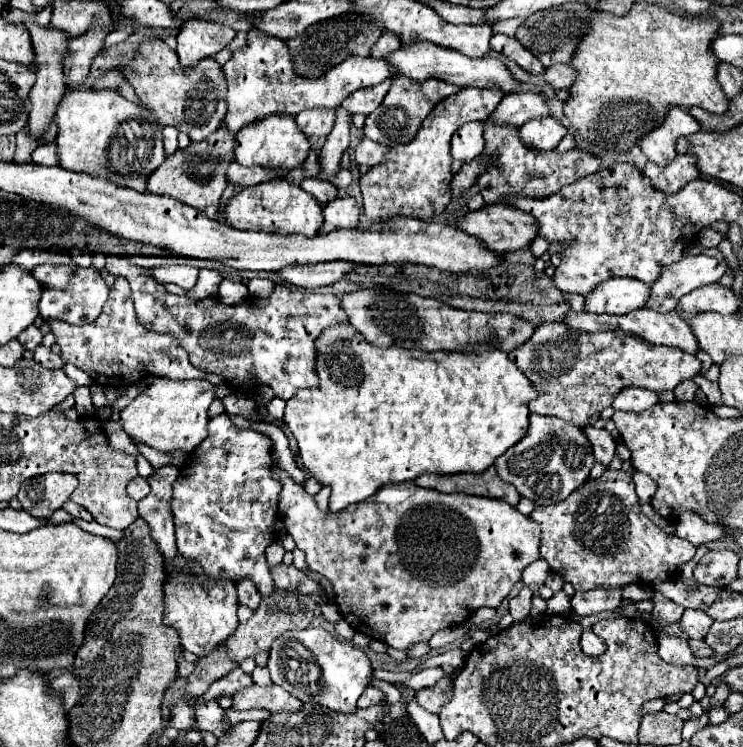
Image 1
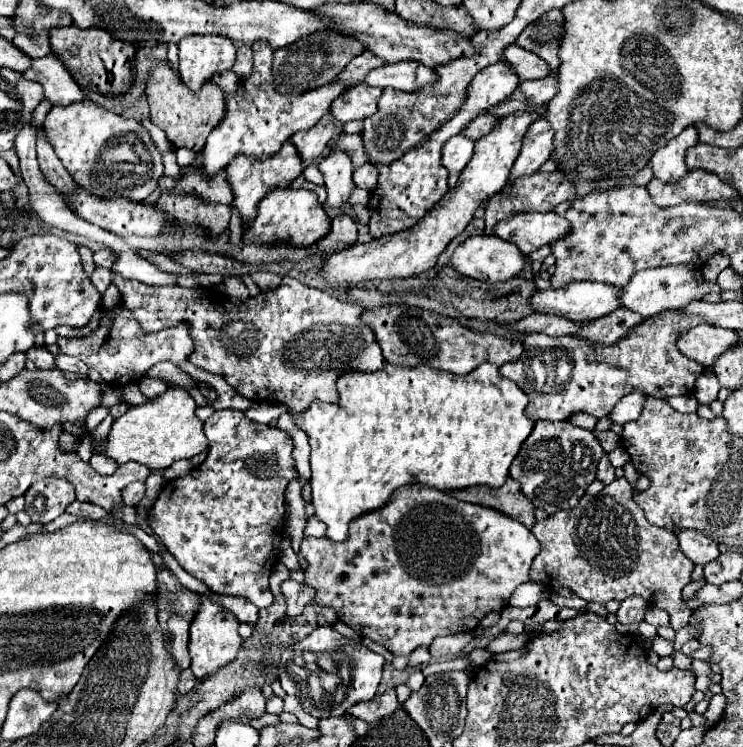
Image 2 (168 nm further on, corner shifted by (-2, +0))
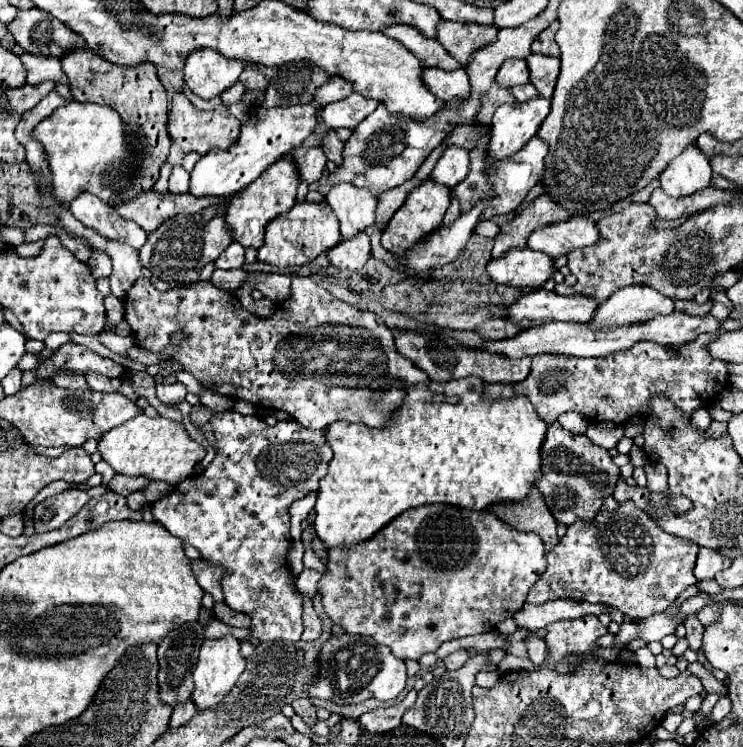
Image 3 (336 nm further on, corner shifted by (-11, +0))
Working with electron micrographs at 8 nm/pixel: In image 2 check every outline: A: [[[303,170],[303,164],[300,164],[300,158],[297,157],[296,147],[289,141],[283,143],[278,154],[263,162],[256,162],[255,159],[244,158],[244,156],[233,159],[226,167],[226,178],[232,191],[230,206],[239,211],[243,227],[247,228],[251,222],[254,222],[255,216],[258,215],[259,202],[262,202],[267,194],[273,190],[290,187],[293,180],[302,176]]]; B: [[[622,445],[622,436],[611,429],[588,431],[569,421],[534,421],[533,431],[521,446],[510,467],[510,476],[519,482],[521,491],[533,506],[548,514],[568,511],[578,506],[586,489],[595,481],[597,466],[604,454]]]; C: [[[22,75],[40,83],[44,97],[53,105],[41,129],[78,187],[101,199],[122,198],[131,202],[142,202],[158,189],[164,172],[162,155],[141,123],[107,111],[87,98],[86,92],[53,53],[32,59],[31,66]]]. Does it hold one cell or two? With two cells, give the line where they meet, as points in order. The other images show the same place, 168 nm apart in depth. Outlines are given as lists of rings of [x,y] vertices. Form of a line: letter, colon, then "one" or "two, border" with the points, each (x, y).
A: one
B: two, border (594, 431), (593, 433), (605, 453)
C: two, border (85, 95), (81, 100), (53, 106)

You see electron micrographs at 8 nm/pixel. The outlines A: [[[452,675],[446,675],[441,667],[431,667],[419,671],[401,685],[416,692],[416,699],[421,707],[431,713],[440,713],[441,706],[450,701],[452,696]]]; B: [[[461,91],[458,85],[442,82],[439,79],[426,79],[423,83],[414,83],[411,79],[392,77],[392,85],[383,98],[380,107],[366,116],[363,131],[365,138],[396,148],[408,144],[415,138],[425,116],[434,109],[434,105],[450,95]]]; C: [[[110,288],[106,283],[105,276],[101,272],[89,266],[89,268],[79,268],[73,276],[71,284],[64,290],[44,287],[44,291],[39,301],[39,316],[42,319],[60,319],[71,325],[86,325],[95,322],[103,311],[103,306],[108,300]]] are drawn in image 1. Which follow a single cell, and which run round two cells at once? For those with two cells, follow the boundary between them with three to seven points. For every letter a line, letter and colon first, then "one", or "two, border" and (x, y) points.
A: two, border (448, 676), (434, 685), (420, 688), (416, 692)
B: one
C: one

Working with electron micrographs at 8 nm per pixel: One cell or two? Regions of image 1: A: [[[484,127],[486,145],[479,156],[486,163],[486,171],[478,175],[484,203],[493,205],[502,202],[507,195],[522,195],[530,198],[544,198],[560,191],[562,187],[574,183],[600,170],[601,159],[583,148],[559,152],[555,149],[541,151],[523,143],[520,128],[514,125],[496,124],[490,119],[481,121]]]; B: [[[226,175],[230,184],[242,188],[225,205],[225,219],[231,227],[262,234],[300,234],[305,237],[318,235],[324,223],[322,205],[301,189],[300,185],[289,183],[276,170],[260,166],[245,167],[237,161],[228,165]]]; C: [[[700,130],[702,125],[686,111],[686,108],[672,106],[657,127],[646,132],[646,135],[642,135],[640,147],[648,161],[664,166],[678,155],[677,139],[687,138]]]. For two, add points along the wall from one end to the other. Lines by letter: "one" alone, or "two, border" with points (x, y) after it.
A: one
B: two, border (280, 176), (261, 181), (242, 188)
C: one

